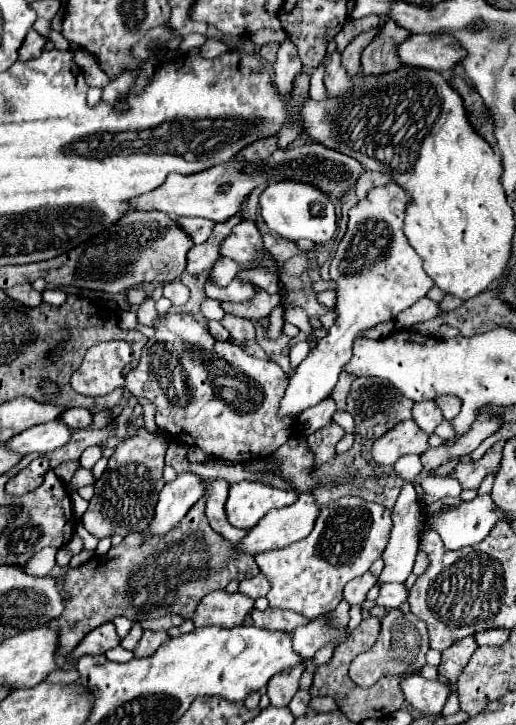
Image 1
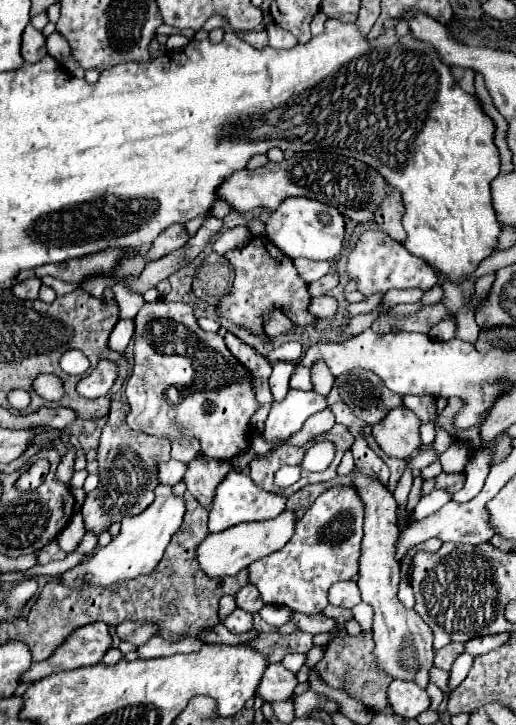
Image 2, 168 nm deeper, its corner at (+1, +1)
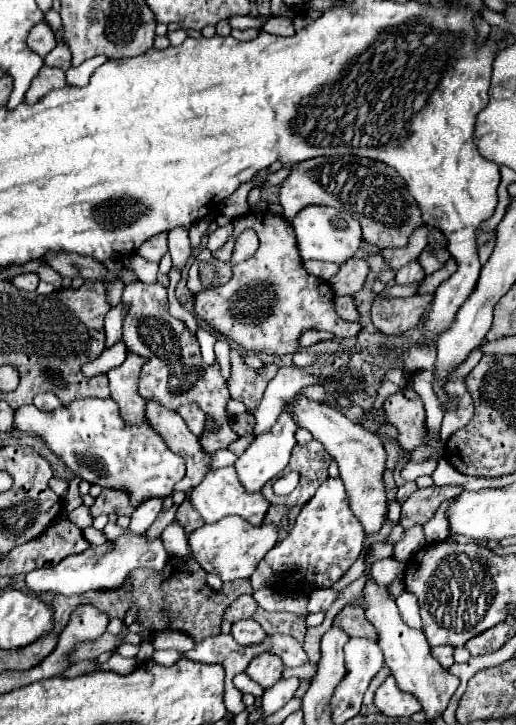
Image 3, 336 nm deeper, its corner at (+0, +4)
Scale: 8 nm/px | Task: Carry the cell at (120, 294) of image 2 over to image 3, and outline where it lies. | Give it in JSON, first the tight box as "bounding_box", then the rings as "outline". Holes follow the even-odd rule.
{"bounding_box":[105,305,125,347],"outline":[[[117,305],[113,307],[107,317],[105,317],[105,345],[107,347],[113,347],[115,343],[121,341],[121,325],[123,325],[123,319],[125,319],[125,307],[123,305]]]}

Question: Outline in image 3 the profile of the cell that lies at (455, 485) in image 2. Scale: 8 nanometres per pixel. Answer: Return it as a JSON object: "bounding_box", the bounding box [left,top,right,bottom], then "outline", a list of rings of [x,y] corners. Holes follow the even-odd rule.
{"bounding_box":[401,485,463,529],"outline":[[[447,485],[447,487],[427,487],[427,489],[417,489],[415,493],[409,495],[409,499],[403,503],[403,513],[401,513],[401,525],[405,529],[413,527],[413,525],[419,525],[419,523],[427,523],[437,507],[459,495],[463,489],[461,487],[455,487],[455,485]]]}

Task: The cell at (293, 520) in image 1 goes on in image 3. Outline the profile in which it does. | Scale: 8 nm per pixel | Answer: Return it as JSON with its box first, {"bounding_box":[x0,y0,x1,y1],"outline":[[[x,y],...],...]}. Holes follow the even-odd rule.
{"bounding_box":[189,515,277,583],"outline":[[[229,515],[217,523],[203,525],[189,535],[189,545],[195,555],[195,561],[207,571],[221,577],[223,583],[235,579],[249,579],[257,569],[259,561],[265,553],[277,543],[277,527],[275,525],[249,525],[245,519]]]}

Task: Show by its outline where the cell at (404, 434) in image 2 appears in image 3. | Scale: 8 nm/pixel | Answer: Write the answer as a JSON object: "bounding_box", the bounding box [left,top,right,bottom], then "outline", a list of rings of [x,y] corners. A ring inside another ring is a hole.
{"bounding_box":[385,385,425,451],"outline":[[[411,385],[387,397],[385,415],[389,423],[399,427],[399,445],[405,451],[413,451],[415,447],[421,445],[421,435],[425,425],[425,407],[421,397],[413,391]]]}

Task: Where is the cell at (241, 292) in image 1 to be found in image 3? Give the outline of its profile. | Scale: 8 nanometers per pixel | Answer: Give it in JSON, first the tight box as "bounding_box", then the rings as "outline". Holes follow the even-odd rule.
{"bounding_box":[299,329,335,349],"outline":[[[311,329],[311,331],[303,333],[299,341],[301,341],[301,349],[307,349],[307,347],[311,347],[311,345],[315,345],[319,341],[327,341],[327,339],[335,339],[335,335],[333,333],[325,333],[325,331]]]}

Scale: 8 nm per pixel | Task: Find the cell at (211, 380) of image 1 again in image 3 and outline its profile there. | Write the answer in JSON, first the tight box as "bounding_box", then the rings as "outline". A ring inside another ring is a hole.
{"bounding_box":[121,281,237,453],"outline":[[[135,281],[125,285],[121,303],[127,307],[123,321],[123,341],[127,349],[145,359],[139,375],[141,397],[155,399],[167,409],[177,409],[185,403],[197,403],[207,415],[213,415],[213,425],[201,437],[201,445],[207,453],[215,453],[217,449],[225,449],[229,443],[233,443],[237,433],[231,429],[225,417],[229,391],[223,383],[219,365],[203,365],[197,339],[187,331],[183,321],[171,317],[167,311],[167,289],[161,283],[149,285]],[[215,425],[219,425],[219,431],[213,431]]]}

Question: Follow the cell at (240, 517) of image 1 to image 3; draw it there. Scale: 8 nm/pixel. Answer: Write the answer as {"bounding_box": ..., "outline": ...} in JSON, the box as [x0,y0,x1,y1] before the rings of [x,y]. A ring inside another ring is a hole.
{"bounding_box":[189,467,269,525],"outline":[[[221,467],[217,471],[209,471],[203,477],[203,481],[191,489],[189,503],[201,513],[205,523],[215,523],[225,515],[239,515],[245,521],[249,521],[251,525],[261,525],[261,521],[269,509],[269,501],[261,493],[245,493],[245,489],[241,487],[241,483],[237,479],[235,467]]]}

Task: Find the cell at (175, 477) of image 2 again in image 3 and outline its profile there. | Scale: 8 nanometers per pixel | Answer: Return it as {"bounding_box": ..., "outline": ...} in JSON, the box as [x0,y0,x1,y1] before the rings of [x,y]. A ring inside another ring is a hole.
{"bounding_box":[13,397,185,507],"outline":[[[111,397],[77,399],[71,405],[63,405],[53,411],[39,411],[35,405],[23,405],[15,411],[13,423],[17,431],[35,433],[65,463],[67,471],[75,473],[79,479],[91,485],[101,485],[103,489],[125,489],[135,507],[139,507],[147,499],[171,495],[175,483],[185,475],[185,459],[165,447],[165,441],[161,441],[161,435],[149,425],[149,421],[143,421],[141,425],[125,423],[119,415],[119,405]]]}

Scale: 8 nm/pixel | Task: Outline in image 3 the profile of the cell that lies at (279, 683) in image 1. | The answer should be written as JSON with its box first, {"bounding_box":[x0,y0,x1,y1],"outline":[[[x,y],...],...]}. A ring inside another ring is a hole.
{"bounding_box":[245,653,285,689],"outline":[[[263,653],[261,657],[255,657],[251,661],[251,665],[247,665],[245,673],[255,683],[259,683],[263,689],[269,689],[273,683],[277,683],[281,679],[283,669],[285,669],[285,665],[275,653]]]}

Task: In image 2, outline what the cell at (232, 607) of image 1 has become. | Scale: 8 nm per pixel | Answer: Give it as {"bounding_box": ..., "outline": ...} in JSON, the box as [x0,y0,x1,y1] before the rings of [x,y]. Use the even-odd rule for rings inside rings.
{"bounding_box":[220,608,252,632],"outline":[[[236,608],[232,614],[228,614],[224,620],[220,620],[230,632],[248,632],[252,628],[252,614],[244,612],[242,608]]]}

